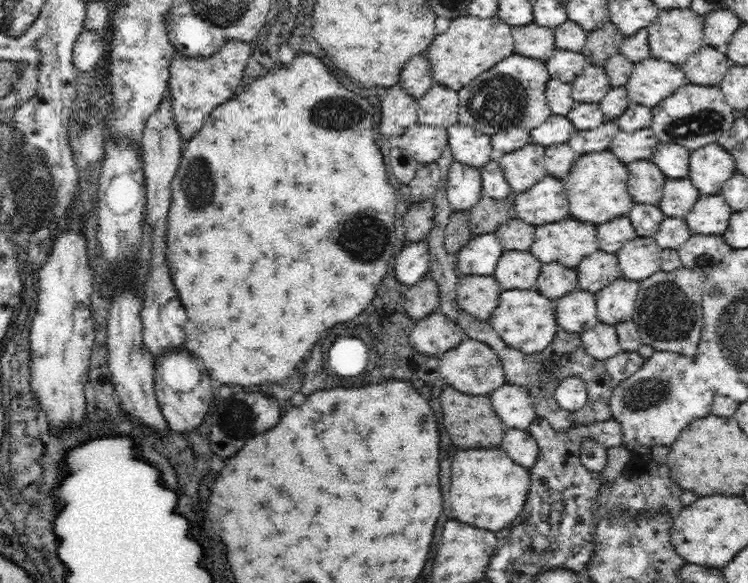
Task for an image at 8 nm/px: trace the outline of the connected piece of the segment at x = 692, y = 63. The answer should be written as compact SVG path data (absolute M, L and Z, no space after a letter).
M701 47L682 64L687 82L698 85L719 85L731 63L727 54L717 48Z

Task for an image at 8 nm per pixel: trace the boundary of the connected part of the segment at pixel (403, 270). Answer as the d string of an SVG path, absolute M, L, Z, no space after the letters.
M426 240L405 243L395 258L395 277L400 282L412 286L429 272L429 262Z

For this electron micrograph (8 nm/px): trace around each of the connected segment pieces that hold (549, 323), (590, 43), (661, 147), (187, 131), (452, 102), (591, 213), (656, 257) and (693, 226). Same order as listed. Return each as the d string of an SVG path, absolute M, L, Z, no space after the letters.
M505 290L501 291L500 304L494 310L490 322L498 336L508 346L522 351L524 354L532 355L542 352L554 340L556 336L556 311L555 302L544 296L539 290Z
M612 22L604 24L602 28L587 34L581 53L588 65L604 66L612 56L620 53L623 38L620 30Z
M662 142L656 145L650 159L670 179L689 176L690 150L680 144Z
M230 39L210 57L182 56L177 51L169 66L169 86L174 120L184 142L188 142L204 124L204 119L222 102L230 100L247 70L252 43Z
M433 83L424 96L417 99L418 122L448 128L459 122L459 95L453 89Z
M609 148L583 154L574 161L567 174L562 176L570 200L570 214L578 220L595 225L628 215L635 204L627 189L628 178L628 167Z
M636 237L629 240L618 252L621 276L641 281L661 269L661 246L655 237Z
M721 193L700 195L684 219L692 234L722 235L728 228L732 213L731 206Z

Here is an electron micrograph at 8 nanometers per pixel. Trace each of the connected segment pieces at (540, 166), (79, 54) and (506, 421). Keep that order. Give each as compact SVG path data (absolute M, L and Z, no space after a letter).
M528 143L514 152L502 156L502 167L512 193L526 192L549 172L546 168L545 146Z
M84 28L76 39L73 51L73 65L77 72L92 70L104 54L104 33L96 33Z
M508 382L490 394L492 407L505 426L527 430L537 417L532 393L524 387Z

